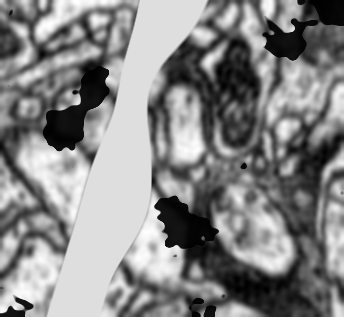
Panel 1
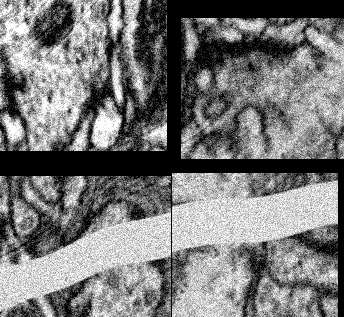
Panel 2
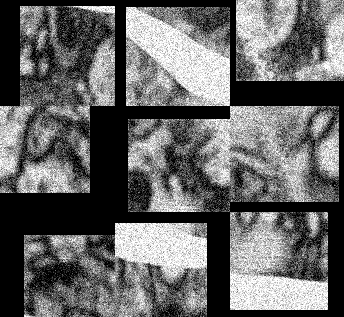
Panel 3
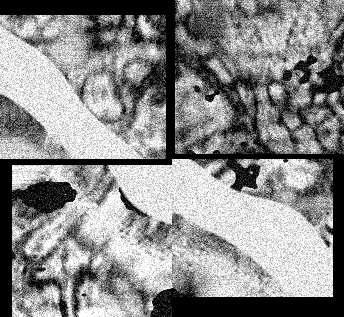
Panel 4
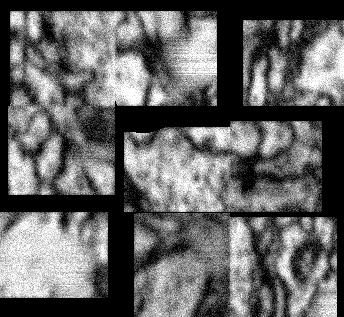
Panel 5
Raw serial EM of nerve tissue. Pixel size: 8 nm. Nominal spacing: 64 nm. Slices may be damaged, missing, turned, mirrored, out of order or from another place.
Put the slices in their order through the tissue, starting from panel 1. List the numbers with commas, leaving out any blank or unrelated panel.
1, 3, 2, 5, 4

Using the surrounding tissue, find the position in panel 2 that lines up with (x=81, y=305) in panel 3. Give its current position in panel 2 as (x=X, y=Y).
(x=270, y=94)

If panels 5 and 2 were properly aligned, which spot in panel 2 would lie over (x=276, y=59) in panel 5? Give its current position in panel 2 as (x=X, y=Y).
(x=110, y=110)

